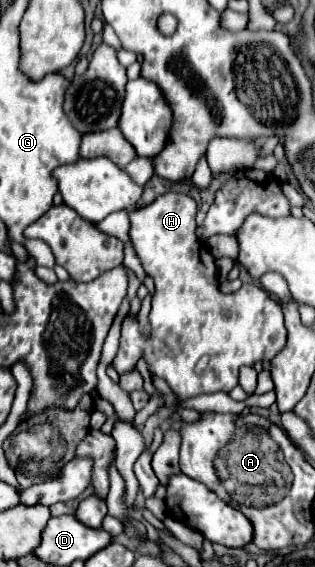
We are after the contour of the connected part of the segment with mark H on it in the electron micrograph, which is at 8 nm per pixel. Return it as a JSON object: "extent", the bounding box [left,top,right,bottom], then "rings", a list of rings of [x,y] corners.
{"extent":[112,193,286,399],"rings":[[[166,193],[152,205],[132,211],[130,239],[146,273],[154,277],[156,293],[150,311],[152,335],[148,339],[138,333],[138,323],[134,317],[126,317],[122,323],[120,349],[112,361],[118,373],[134,369],[138,357],[144,355],[152,373],[166,379],[170,389],[180,399],[190,399],[202,393],[234,389],[238,385],[238,369],[242,365],[252,367],[256,361],[270,361],[286,345],[282,305],[278,305],[278,301],[270,293],[266,293],[255,283],[243,284],[238,293],[226,294],[220,290],[215,258],[196,237],[196,201],[192,197],[184,193]]]}

